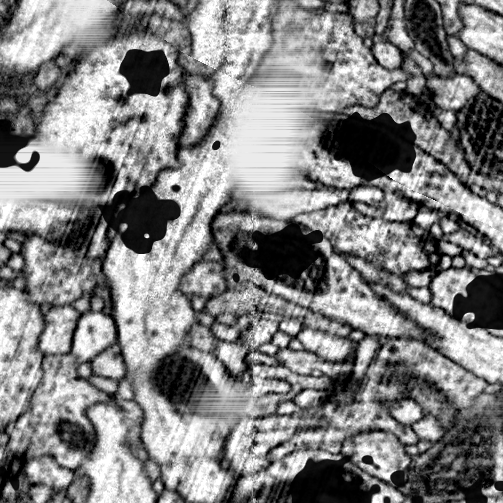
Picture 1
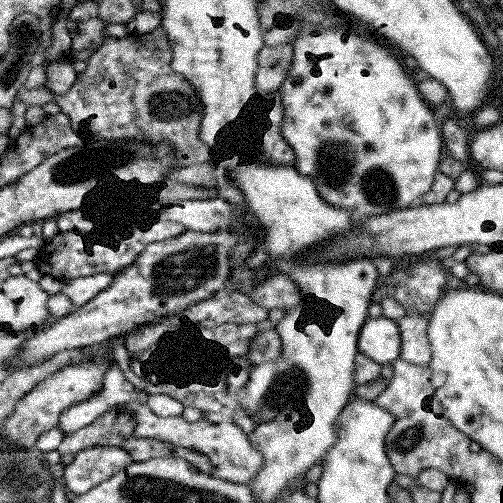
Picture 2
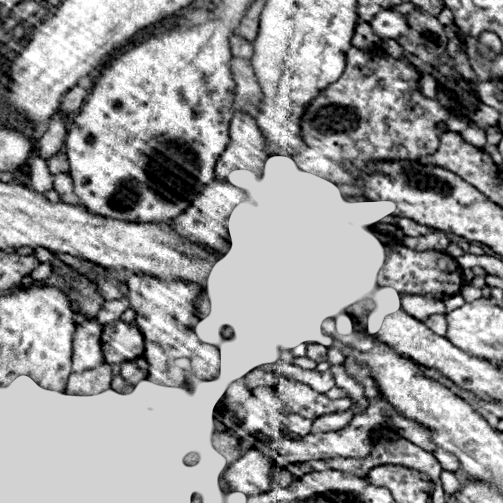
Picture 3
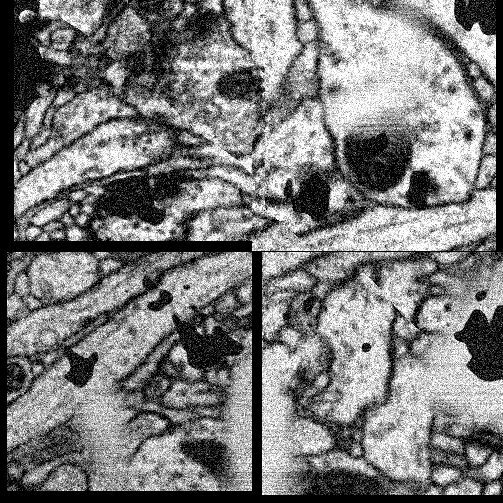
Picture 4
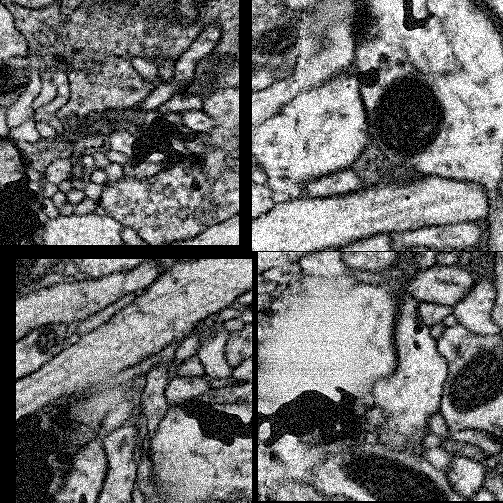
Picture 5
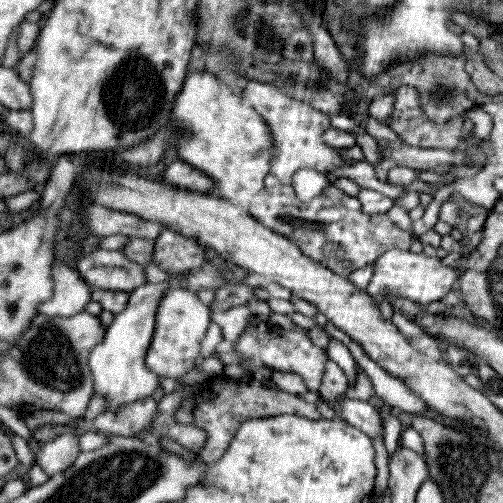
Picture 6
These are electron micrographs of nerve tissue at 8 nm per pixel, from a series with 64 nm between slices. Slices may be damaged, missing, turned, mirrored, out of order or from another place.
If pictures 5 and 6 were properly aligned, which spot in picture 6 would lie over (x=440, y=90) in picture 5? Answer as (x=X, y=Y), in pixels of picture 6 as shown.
(x=106, y=66)

